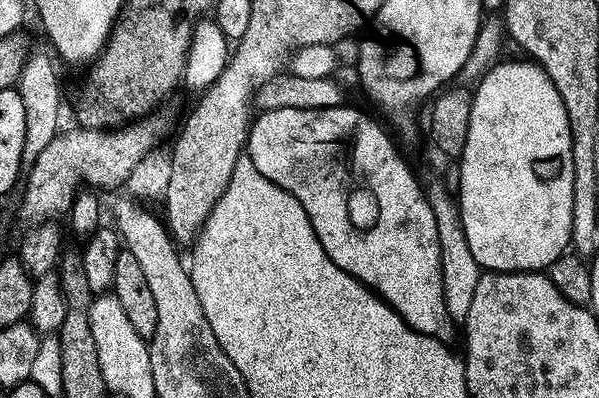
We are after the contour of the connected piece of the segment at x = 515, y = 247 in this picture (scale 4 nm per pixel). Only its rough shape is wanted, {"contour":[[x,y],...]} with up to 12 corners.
{"contour":[[529,58],[477,81],[456,203],[488,272],[571,247],[572,138]]}

